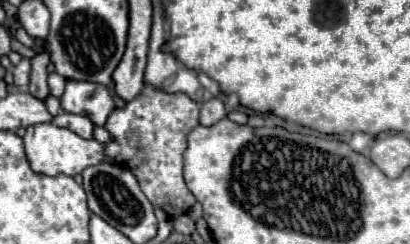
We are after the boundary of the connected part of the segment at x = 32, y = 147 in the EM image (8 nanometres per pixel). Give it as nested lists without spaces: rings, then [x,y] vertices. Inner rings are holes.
[[[38,123],[26,129],[24,135],[24,147],[26,147],[26,157],[32,165],[32,169],[36,173],[44,173],[44,175],[78,175],[82,173],[86,167],[94,165],[94,163],[102,163],[104,155],[102,155],[102,145],[96,139],[82,139],[80,135],[76,135],[74,131],[66,129],[66,127],[58,127],[54,123]]]

